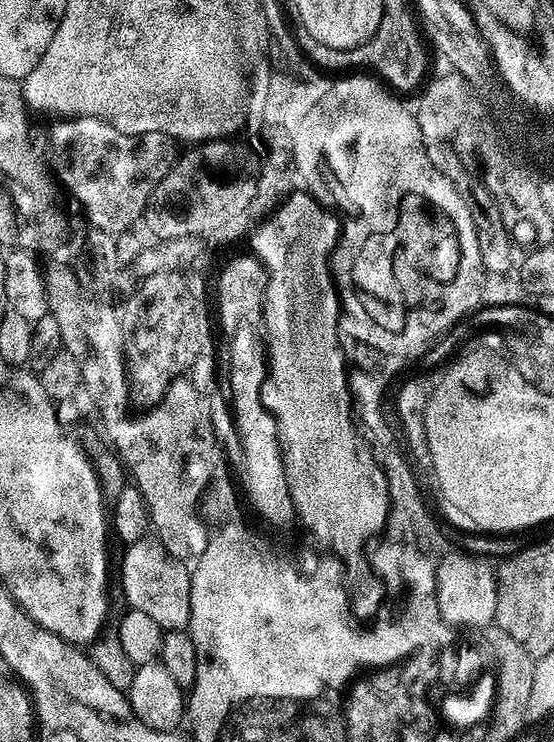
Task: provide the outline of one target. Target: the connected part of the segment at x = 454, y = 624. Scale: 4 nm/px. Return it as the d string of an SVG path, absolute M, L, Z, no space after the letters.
M452 550L435 561L438 610L453 629L467 630L496 619L496 573L484 558Z

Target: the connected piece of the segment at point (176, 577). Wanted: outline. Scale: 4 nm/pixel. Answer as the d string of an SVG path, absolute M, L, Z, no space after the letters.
M148 538L135 540L125 548L124 562L120 566L120 582L128 598L127 607L142 610L142 614L154 618L154 622L167 631L187 629L192 585L189 565L183 560L175 560L159 542Z

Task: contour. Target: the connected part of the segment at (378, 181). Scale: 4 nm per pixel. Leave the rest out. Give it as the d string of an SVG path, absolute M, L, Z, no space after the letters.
M364 74L345 75L345 84L333 88L319 107L312 108L311 115L304 119L303 127L300 127L300 133L296 138L296 160L291 167L300 175L301 182L305 184L301 185L306 189L308 195L313 196L319 204L323 204L329 210L341 208L344 211L340 239L337 240L336 248L330 257L332 279L336 285L342 309L341 333L347 339L349 336L349 341L374 346L385 357L393 358L398 352L417 351L419 347L423 347L426 340L435 341L433 333L437 332L439 336L442 336L446 332L445 325L449 320L463 321L464 318L460 312L464 314L465 308L471 308L472 304L476 303L476 297L483 290L485 272L482 266L482 254L478 254L478 234L474 222L470 218L470 210L466 206L466 202L462 202L462 194L458 194L458 190L454 190L450 178L438 174L438 170L434 170L434 166L430 166L426 141L424 135L420 133L415 115L409 109L407 112L395 100L397 97L383 83L360 75Z

